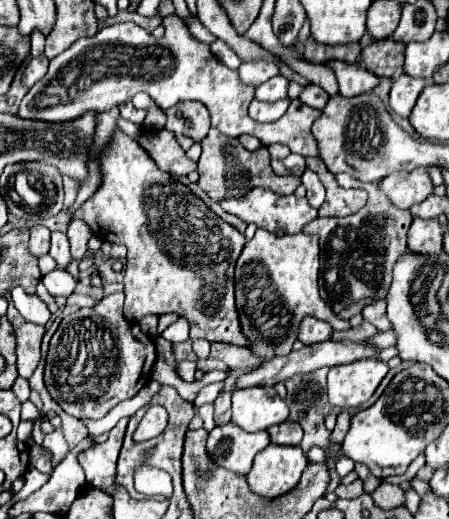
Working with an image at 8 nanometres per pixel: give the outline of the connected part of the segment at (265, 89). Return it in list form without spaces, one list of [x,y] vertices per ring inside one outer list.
[[[278,74],[278,76],[270,78],[268,82],[256,86],[254,98],[262,100],[262,102],[276,102],[280,98],[288,98],[288,84],[290,84],[290,80],[282,74]]]

